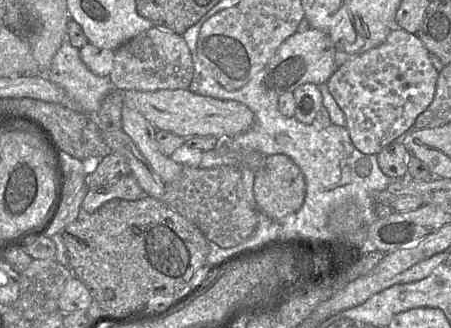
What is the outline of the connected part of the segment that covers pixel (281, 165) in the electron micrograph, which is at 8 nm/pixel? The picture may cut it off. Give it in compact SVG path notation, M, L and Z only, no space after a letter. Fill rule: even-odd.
M286 155L266 156L263 165L254 172L254 198L258 208L272 220L279 222L296 213L306 196L306 182L301 169Z

